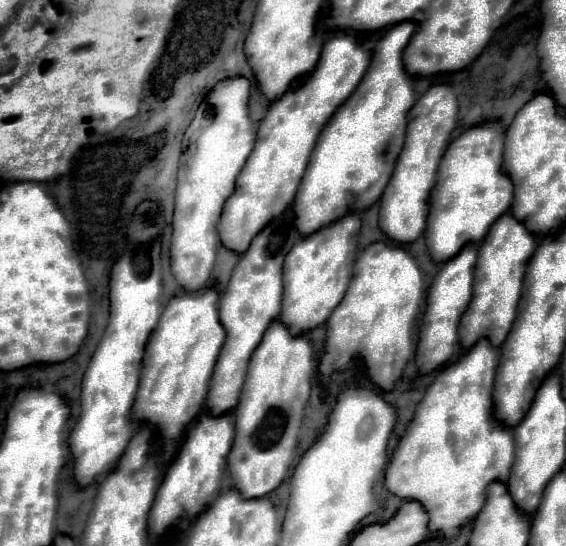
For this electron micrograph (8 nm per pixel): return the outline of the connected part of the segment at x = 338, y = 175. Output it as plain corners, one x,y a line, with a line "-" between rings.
410,21
394,25
372,49
370,65
348,101
332,115
320,133
312,159
302,177
292,203
294,225
302,237
316,233
324,225
372,207
392,175
392,165
400,155
406,131
406,115
414,105
412,79
404,71
402,51
414,33

